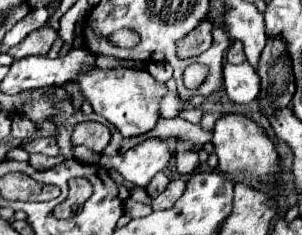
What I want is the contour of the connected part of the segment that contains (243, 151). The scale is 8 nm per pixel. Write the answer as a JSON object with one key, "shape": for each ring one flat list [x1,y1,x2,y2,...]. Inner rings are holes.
{"shape":[[226,114,218,118,212,130,212,144,218,156,218,168,222,172,252,172,260,176,264,184,274,184,272,176,280,172,278,154,274,150,272,140,266,136,266,132,250,118,238,114]]}

